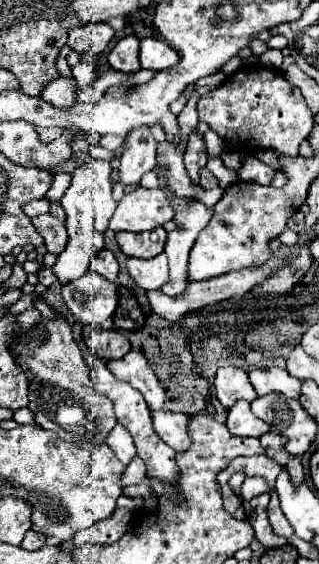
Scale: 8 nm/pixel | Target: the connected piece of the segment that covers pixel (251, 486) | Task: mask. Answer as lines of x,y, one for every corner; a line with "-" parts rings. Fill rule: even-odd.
260,477
246,479
246,481
244,481
244,487
242,487
242,491
244,491
244,499
248,501
248,499
252,499
252,497
256,497
256,495
262,495
262,493
266,493
266,481
262,481

